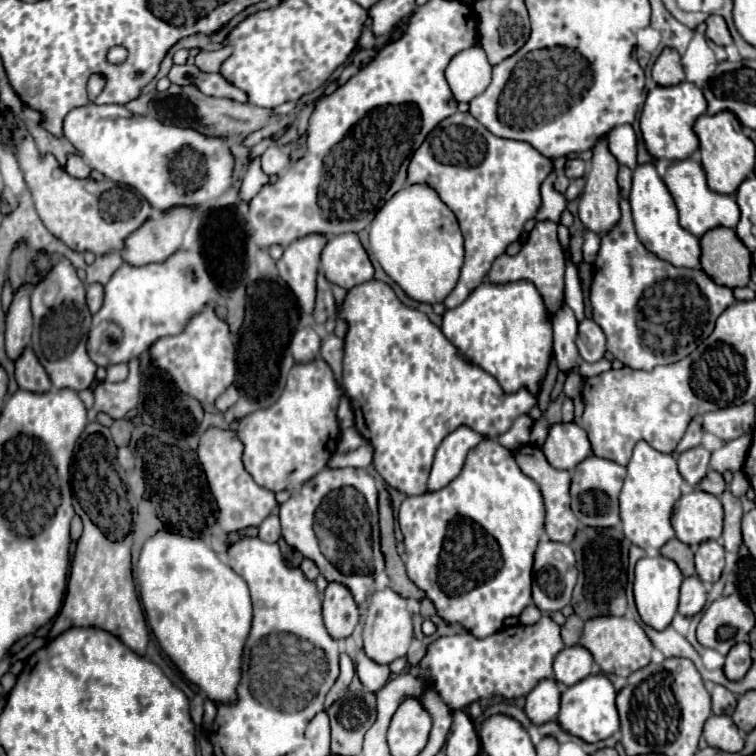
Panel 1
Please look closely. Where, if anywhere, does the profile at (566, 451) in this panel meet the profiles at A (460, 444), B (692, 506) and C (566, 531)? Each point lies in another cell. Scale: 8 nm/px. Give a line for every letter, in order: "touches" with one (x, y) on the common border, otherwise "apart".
A: apart
B: apart
C: touches (551, 463)

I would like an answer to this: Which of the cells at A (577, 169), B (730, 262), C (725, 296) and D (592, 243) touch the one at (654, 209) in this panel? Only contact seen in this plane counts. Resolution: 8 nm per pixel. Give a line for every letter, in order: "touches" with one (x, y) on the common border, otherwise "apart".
A: apart
B: touches (700, 252)
C: touches (649, 250)
D: apart

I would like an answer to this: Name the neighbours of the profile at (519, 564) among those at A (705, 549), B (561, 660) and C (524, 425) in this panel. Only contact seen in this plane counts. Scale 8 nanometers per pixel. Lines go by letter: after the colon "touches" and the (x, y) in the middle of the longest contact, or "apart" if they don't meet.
A: apart
B: apart
C: touches (504, 446)

